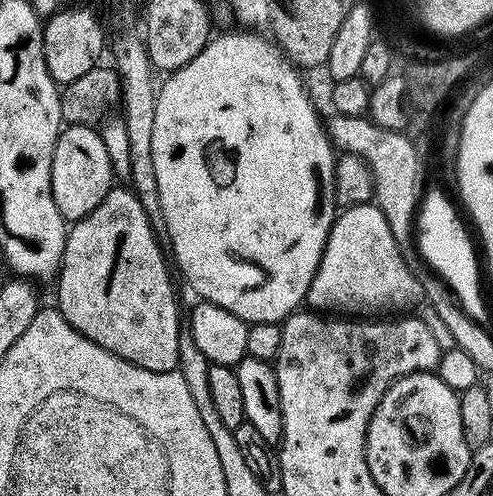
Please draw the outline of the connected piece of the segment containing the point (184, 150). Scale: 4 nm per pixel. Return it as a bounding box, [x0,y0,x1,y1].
[151,29,335,324]

